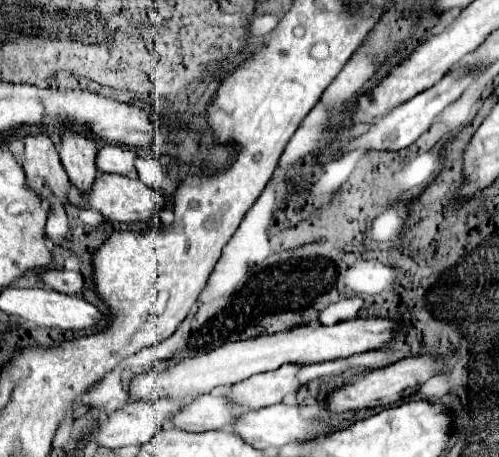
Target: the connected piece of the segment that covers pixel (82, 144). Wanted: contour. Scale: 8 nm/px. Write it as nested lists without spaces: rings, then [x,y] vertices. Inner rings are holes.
[[[66,129],[60,133],[60,159],[70,177],[70,183],[86,191],[94,183],[96,171],[96,143],[78,131]]]

